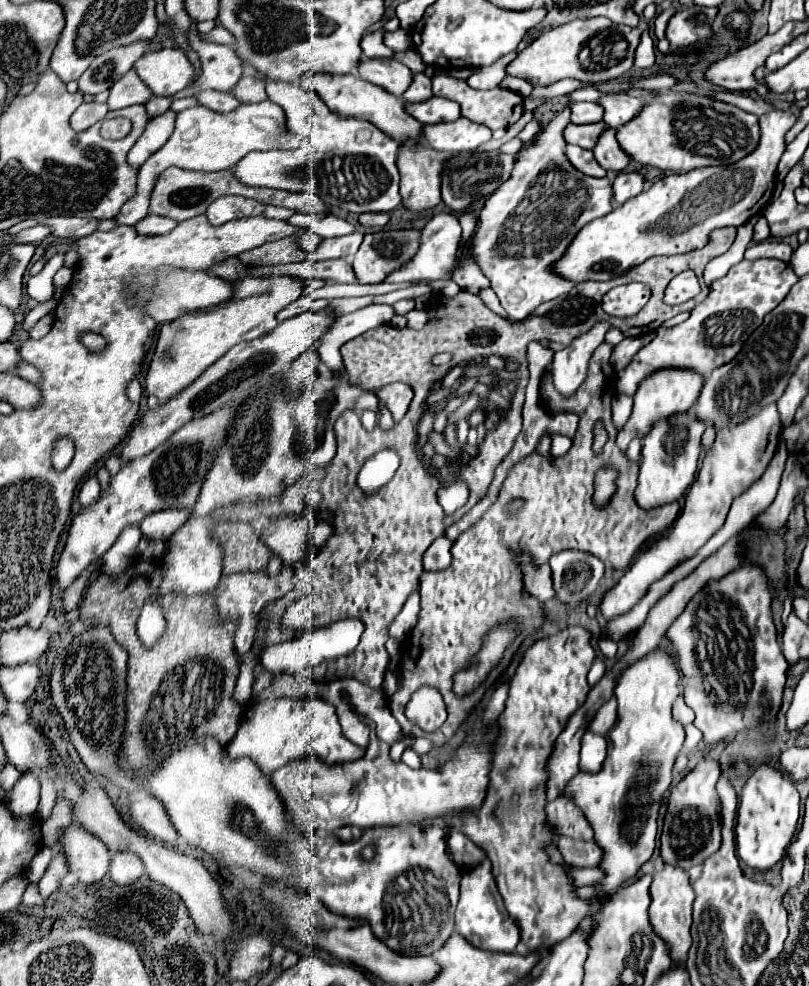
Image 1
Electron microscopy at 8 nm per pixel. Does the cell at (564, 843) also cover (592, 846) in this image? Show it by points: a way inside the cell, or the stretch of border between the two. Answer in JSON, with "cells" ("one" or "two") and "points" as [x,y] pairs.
{"cells":"one","points":[[578,847]]}

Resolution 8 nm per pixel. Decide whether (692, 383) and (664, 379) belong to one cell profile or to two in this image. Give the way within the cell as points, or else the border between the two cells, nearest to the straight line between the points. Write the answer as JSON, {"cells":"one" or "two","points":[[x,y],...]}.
{"cells":"one","points":[[678,380]]}

